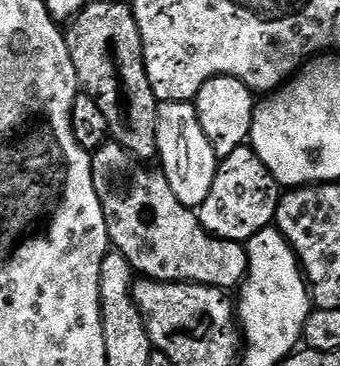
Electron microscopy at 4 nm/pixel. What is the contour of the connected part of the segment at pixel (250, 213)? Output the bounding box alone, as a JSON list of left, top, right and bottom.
[196,146,280,245]

